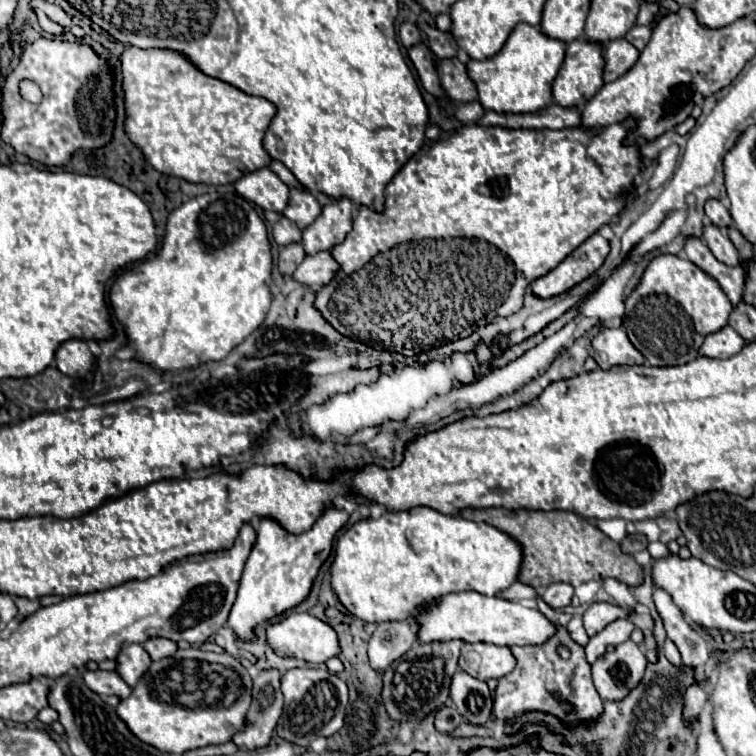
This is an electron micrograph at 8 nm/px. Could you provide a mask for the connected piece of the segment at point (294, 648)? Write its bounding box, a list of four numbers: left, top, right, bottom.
[267,613,341,663]

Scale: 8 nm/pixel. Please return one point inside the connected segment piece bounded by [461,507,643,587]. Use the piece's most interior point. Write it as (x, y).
(571, 549)

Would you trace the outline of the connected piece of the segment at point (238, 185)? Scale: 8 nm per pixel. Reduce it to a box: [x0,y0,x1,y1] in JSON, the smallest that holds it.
[235,167,289,213]

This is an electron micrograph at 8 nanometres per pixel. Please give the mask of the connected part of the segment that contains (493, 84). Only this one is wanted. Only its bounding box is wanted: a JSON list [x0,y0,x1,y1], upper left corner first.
[469,23,565,113]

